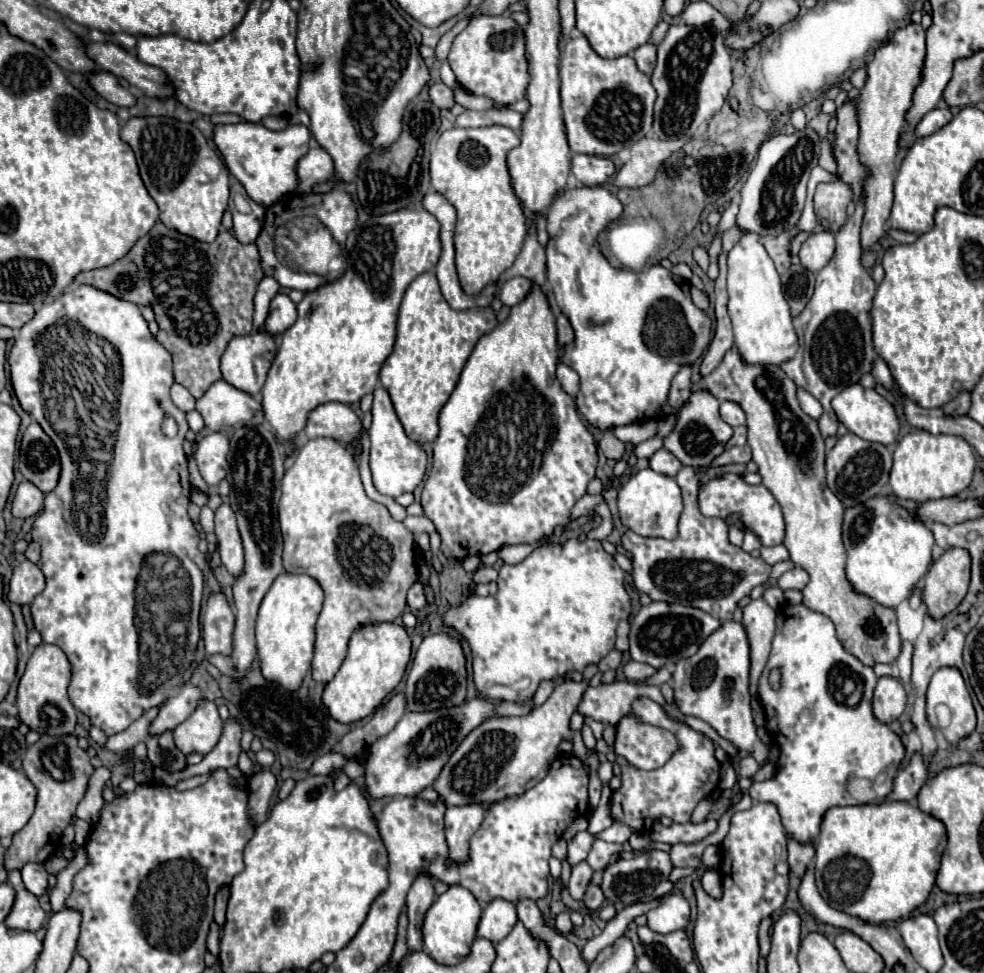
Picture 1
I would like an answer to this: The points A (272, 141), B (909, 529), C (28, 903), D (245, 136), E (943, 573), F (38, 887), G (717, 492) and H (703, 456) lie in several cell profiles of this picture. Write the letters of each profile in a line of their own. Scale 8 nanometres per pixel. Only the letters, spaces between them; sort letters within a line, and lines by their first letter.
A D
B
C
E
F
G
H

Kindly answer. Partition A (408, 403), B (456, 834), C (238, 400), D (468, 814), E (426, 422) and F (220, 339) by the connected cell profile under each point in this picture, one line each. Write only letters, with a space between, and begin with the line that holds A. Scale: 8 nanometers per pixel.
A E
B D
C
F

